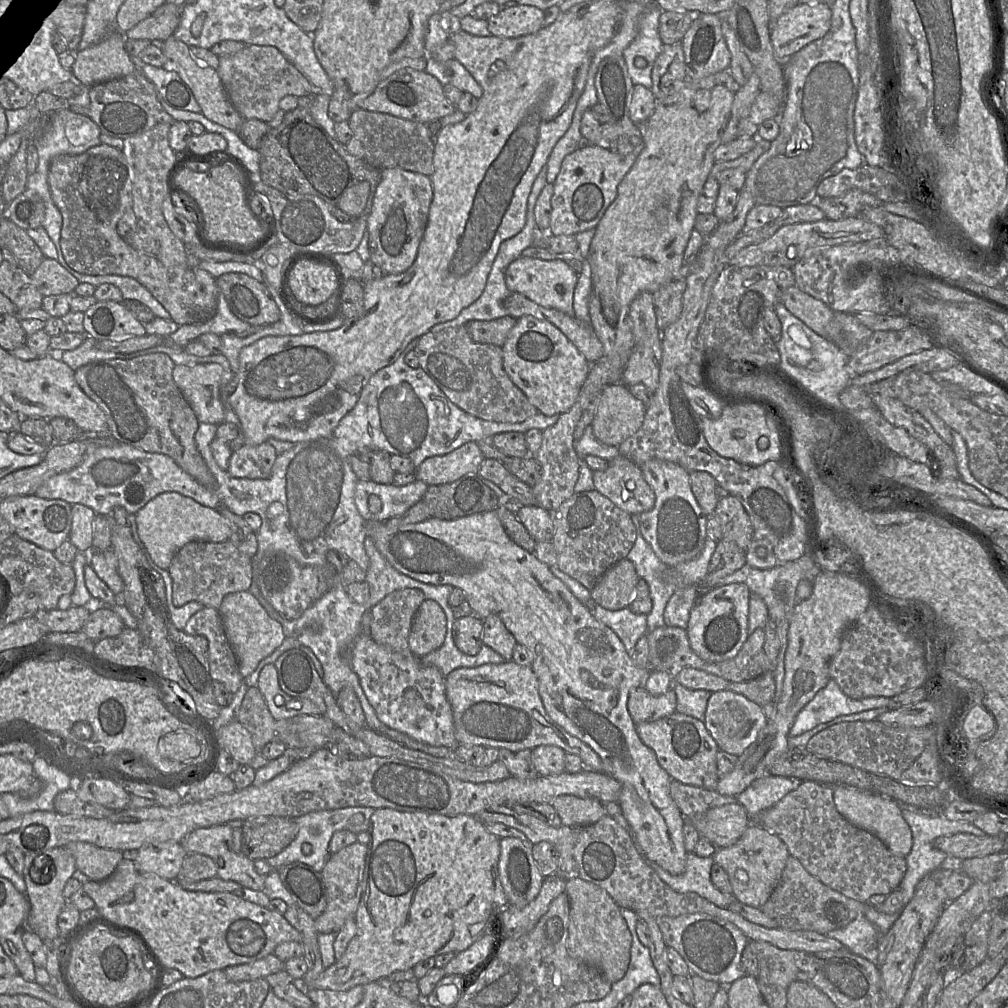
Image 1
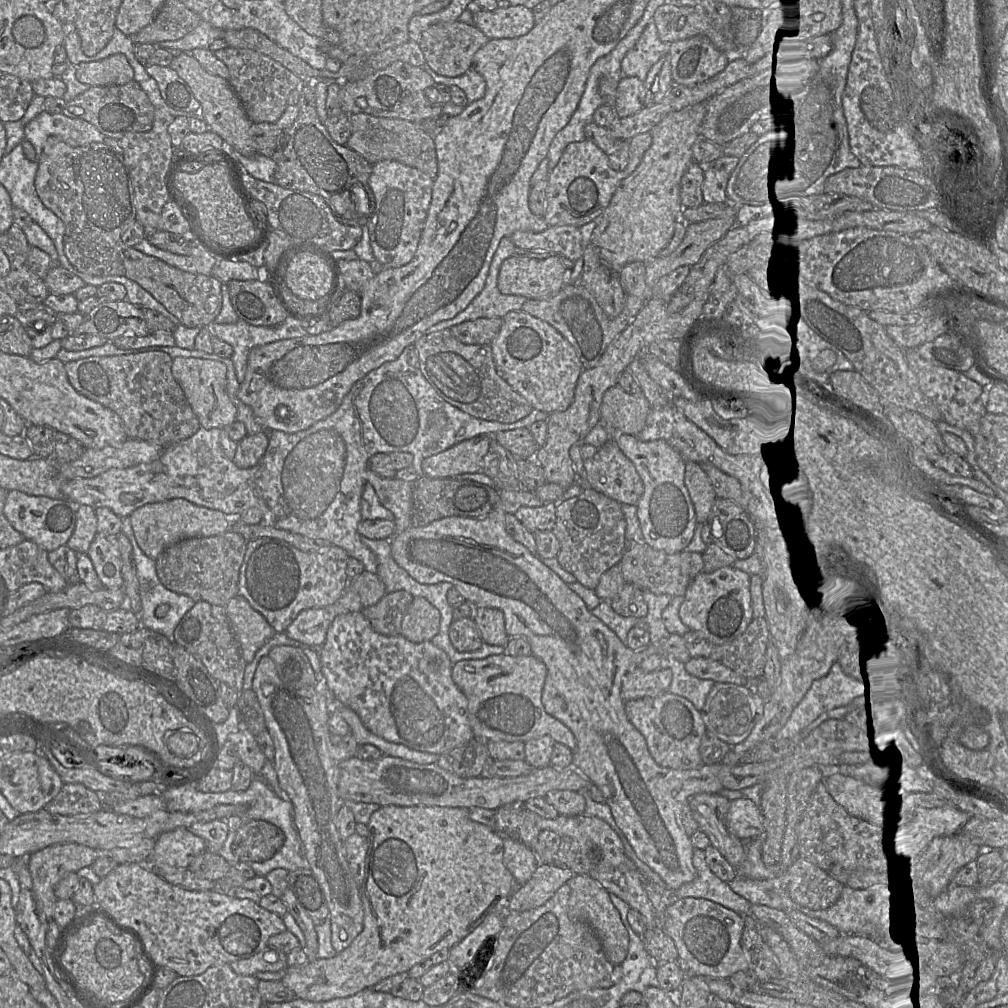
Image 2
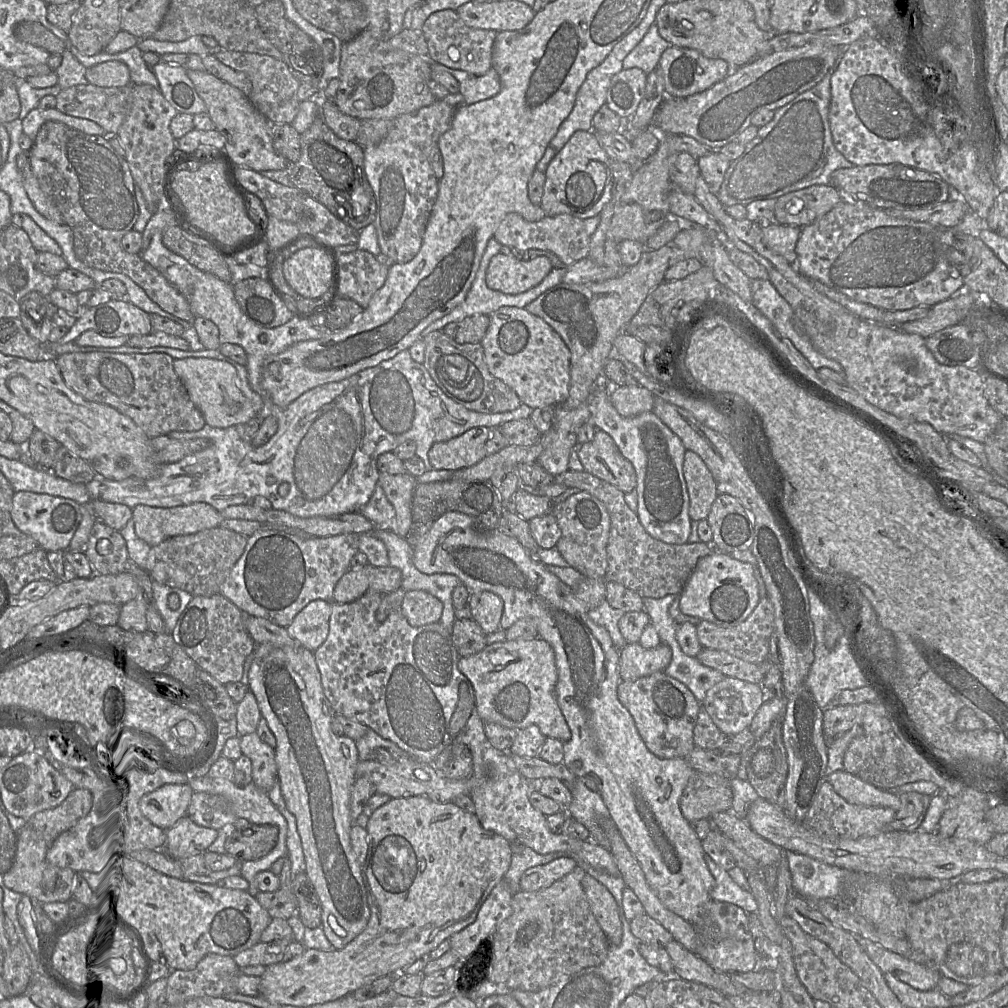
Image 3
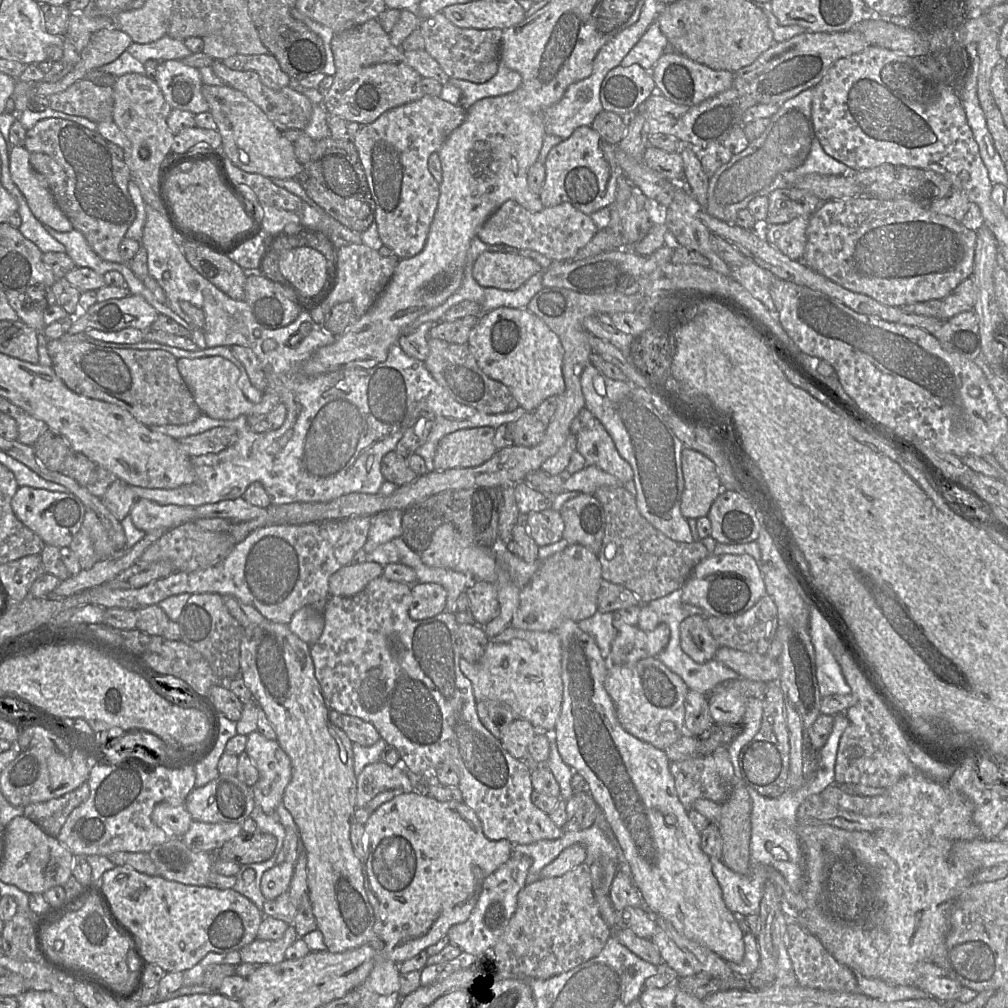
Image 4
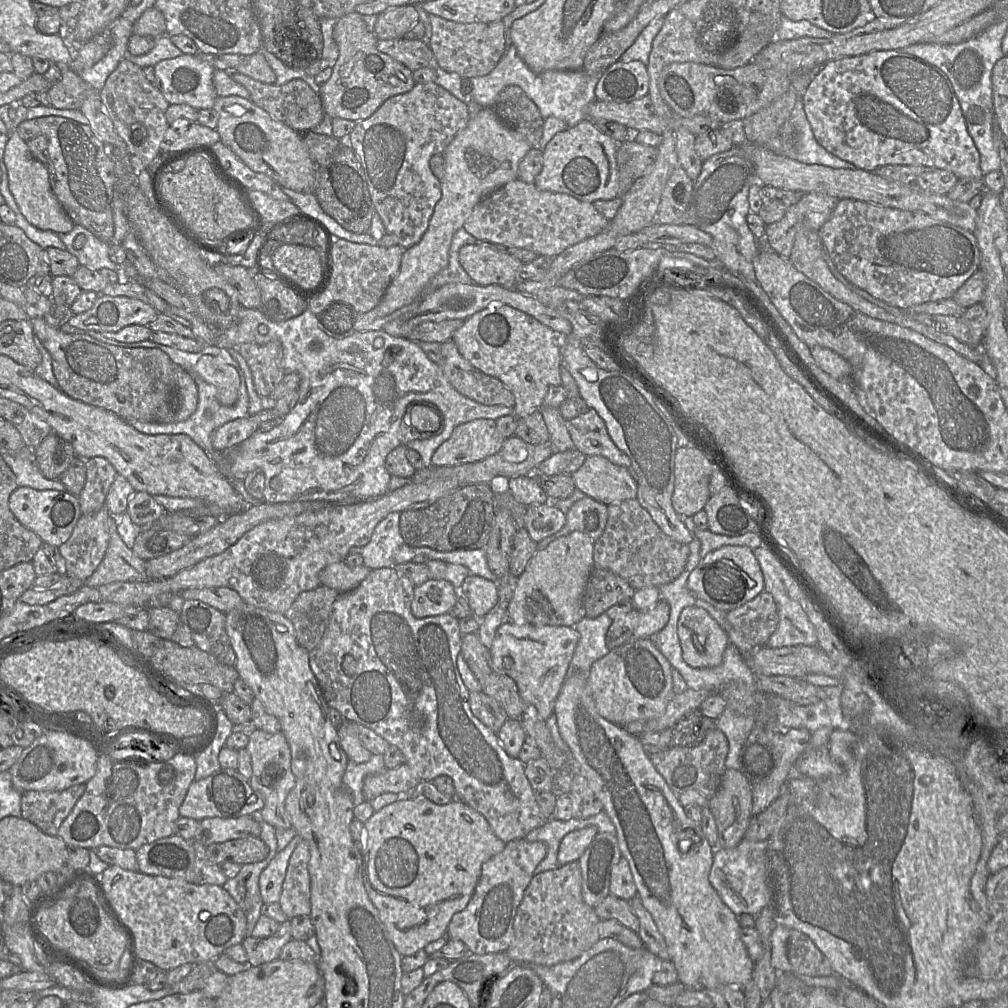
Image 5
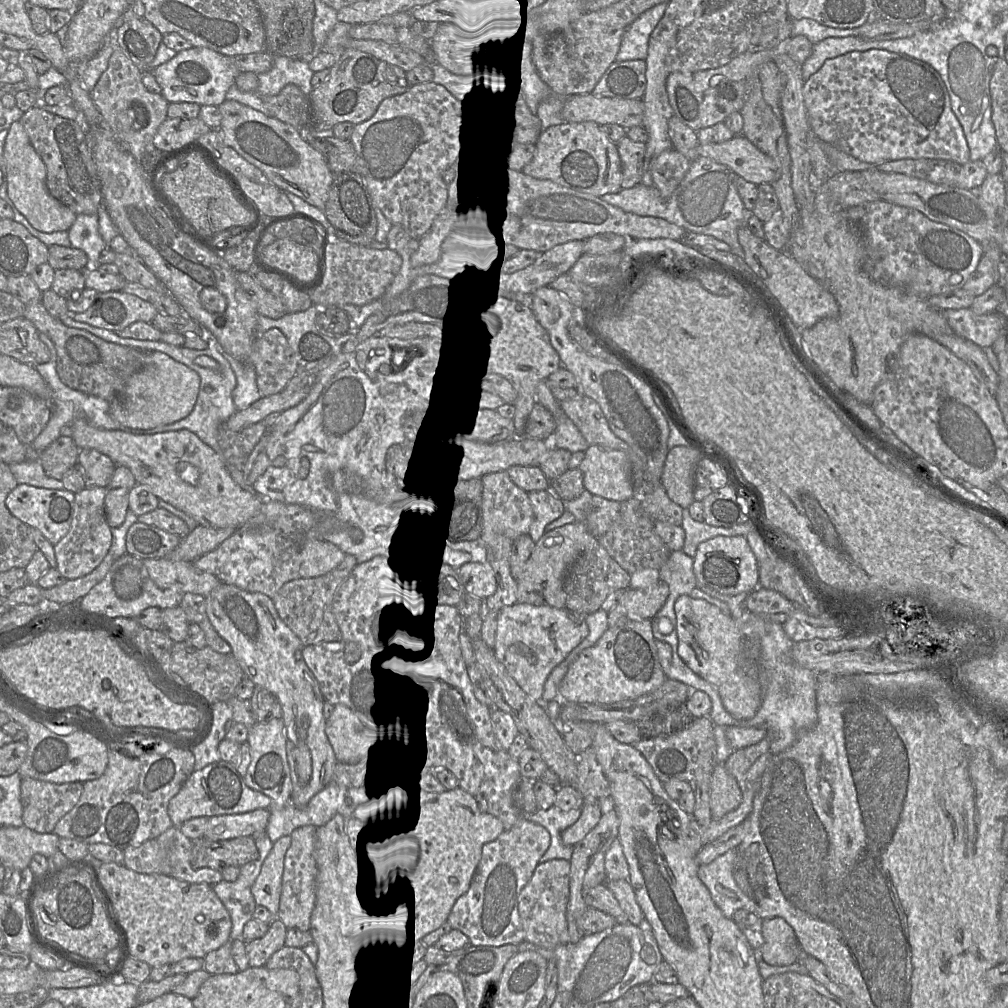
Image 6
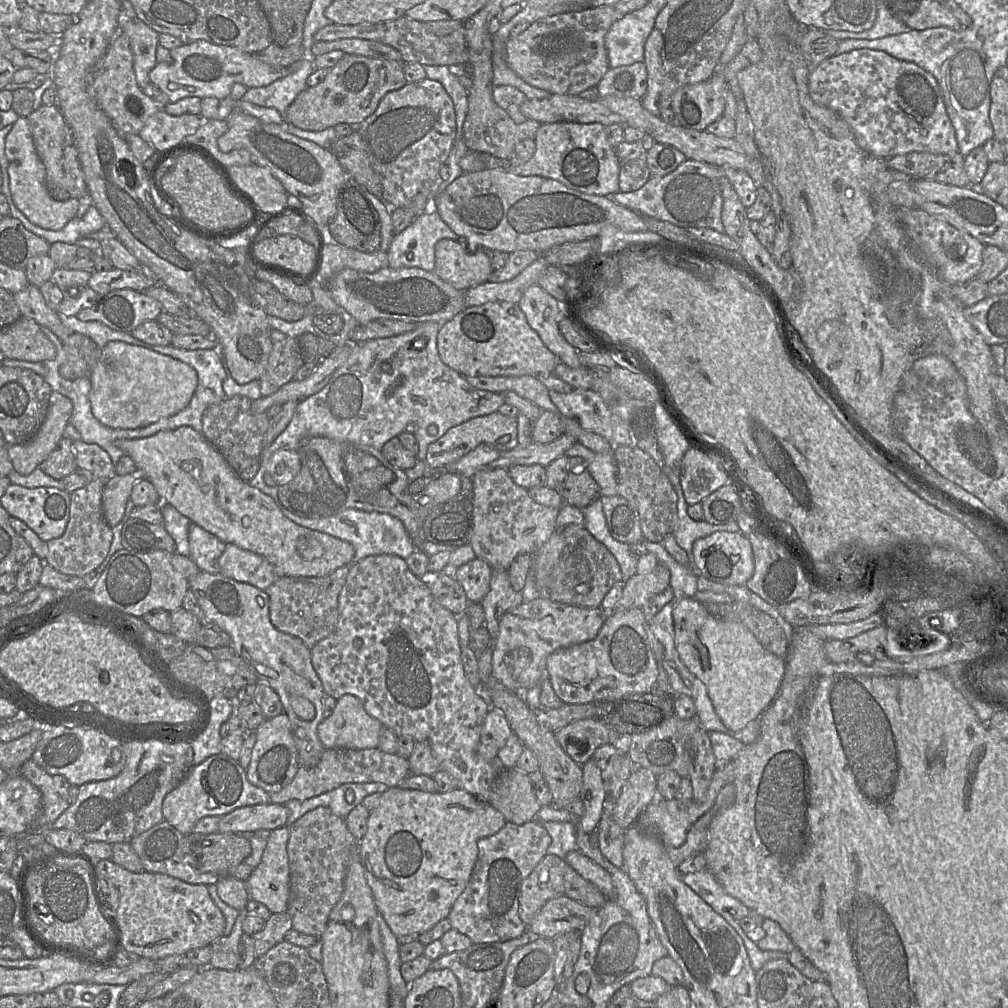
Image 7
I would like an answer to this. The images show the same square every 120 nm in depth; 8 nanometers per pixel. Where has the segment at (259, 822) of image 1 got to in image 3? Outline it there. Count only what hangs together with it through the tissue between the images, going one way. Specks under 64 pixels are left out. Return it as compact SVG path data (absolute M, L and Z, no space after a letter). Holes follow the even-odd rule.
M253 824L244 830L235 829L225 842L226 853L238 862L259 860L276 846L278 834L278 827L270 824Z

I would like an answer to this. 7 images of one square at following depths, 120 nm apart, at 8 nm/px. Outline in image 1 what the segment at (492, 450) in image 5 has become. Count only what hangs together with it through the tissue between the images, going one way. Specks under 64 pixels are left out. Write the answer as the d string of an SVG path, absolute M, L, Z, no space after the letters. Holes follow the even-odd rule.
M472 441L448 454L425 459L415 475L428 486L451 483L467 474L477 474L484 460L477 442Z

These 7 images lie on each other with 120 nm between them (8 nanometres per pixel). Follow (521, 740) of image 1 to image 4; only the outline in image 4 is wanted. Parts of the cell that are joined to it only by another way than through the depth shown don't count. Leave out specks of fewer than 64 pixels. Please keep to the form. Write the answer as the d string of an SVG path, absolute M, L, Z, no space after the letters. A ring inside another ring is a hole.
M508 626L489 639L480 660L470 664L460 659L459 668L471 682L477 702L495 701L508 706L515 718L530 722L538 732L555 728L562 703L562 650L555 631L529 631Z

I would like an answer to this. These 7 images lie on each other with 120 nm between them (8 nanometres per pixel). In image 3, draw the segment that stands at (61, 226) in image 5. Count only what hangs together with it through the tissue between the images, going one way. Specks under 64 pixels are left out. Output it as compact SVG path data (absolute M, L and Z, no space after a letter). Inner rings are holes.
M19 154L17 157L17 167L22 173L26 193L36 210L54 223L65 223L60 211L41 190L39 182L31 170L28 154Z

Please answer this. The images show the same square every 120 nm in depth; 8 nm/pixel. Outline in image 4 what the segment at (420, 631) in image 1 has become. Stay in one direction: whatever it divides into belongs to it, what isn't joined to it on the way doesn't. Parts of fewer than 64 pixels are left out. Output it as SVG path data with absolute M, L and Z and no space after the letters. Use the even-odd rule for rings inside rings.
M415 583L411 597L408 612L412 620L426 620L445 611L447 592L439 584Z

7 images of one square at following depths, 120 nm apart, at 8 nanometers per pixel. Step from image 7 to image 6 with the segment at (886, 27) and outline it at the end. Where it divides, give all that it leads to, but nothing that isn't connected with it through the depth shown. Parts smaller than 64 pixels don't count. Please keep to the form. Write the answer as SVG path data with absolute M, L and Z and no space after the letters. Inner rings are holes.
M803 18L792 20L791 36L805 36L812 44L822 41L829 37L857 37L862 36L868 28L868 23L851 29L832 28L819 24L818 22Z

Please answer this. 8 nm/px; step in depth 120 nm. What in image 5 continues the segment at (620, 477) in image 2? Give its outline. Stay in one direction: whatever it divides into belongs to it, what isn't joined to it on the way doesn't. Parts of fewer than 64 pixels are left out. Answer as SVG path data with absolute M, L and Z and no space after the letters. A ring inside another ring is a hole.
M594 409L566 421L566 427L576 450L582 455L603 456L615 465L631 467L629 457L614 444L604 421Z

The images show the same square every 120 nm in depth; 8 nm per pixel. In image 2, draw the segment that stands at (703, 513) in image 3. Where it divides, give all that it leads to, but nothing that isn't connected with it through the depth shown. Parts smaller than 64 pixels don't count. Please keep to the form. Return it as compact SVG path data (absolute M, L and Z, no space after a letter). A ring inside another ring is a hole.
M686 462L685 486L694 506L697 523L707 523L707 519L717 499L707 474L696 462Z

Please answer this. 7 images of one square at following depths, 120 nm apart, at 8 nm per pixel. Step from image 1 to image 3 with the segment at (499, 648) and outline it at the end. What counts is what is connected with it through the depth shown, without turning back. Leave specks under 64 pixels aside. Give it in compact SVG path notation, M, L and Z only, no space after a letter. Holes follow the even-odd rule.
M488 591L471 593L468 600L472 619L478 623L484 633L492 634L500 629L503 614L503 601Z

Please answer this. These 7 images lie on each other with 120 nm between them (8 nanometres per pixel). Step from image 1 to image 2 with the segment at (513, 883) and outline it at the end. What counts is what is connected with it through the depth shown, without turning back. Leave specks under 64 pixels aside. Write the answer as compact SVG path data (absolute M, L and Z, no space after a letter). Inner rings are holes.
M503 837L503 862L518 885L526 883L536 869L540 860L525 844L509 837Z

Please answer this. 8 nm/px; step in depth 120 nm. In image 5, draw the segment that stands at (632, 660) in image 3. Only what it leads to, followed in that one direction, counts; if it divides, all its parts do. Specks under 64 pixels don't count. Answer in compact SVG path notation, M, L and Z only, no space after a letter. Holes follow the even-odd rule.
M659 600L649 611L634 609L617 616L606 633L607 647L611 650L635 639L653 638L666 626L669 614L669 604Z

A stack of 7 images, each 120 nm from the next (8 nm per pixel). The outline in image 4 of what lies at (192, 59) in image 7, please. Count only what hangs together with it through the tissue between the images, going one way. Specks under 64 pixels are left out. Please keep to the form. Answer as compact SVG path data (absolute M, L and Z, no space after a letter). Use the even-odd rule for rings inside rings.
M180 60L158 62L156 83L172 109L195 115L209 111L209 104L201 91L203 82L199 69Z

